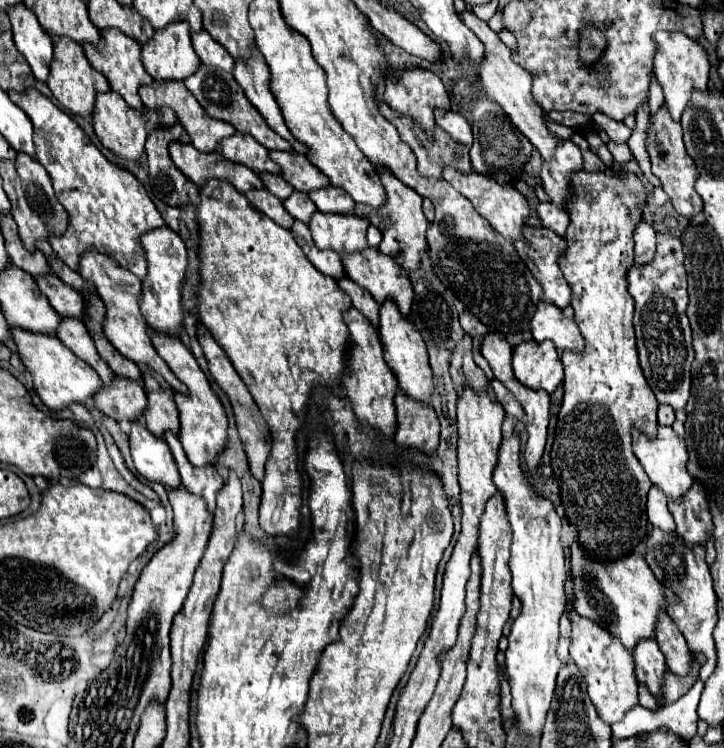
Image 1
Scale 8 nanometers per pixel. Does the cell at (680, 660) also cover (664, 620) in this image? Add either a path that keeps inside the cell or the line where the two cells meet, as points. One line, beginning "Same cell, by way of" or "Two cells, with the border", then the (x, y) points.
Same cell, by way of (680, 654)

